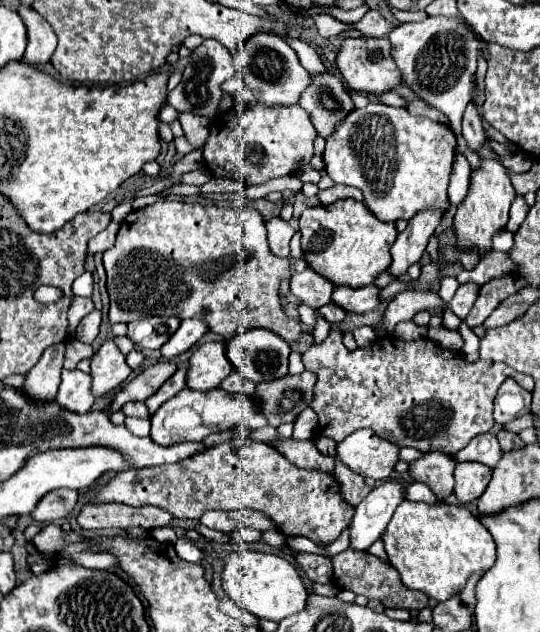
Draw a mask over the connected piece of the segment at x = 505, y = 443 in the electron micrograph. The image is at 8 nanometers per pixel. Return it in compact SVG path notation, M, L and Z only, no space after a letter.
M498 430L498 442L500 442L500 448L502 452L512 452L512 450L518 450L518 448L524 448L524 442L520 440L518 434L510 434L510 432L504 432L504 430Z

